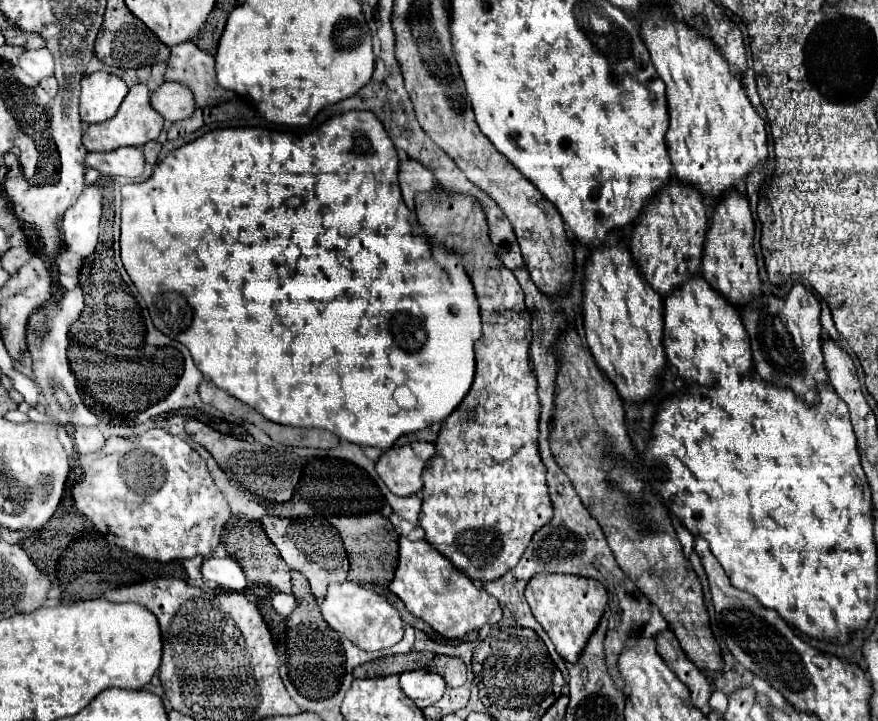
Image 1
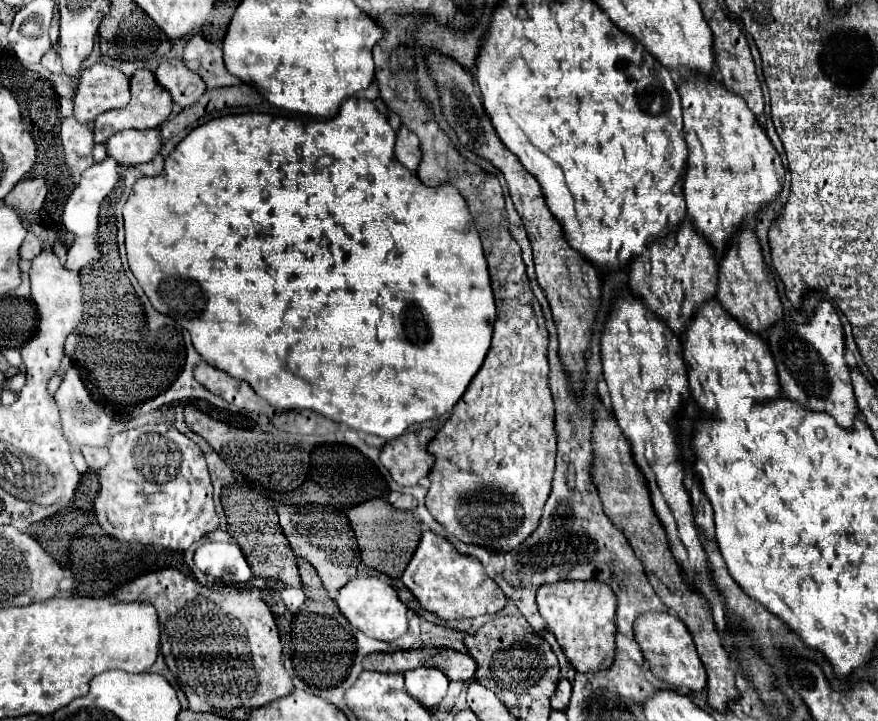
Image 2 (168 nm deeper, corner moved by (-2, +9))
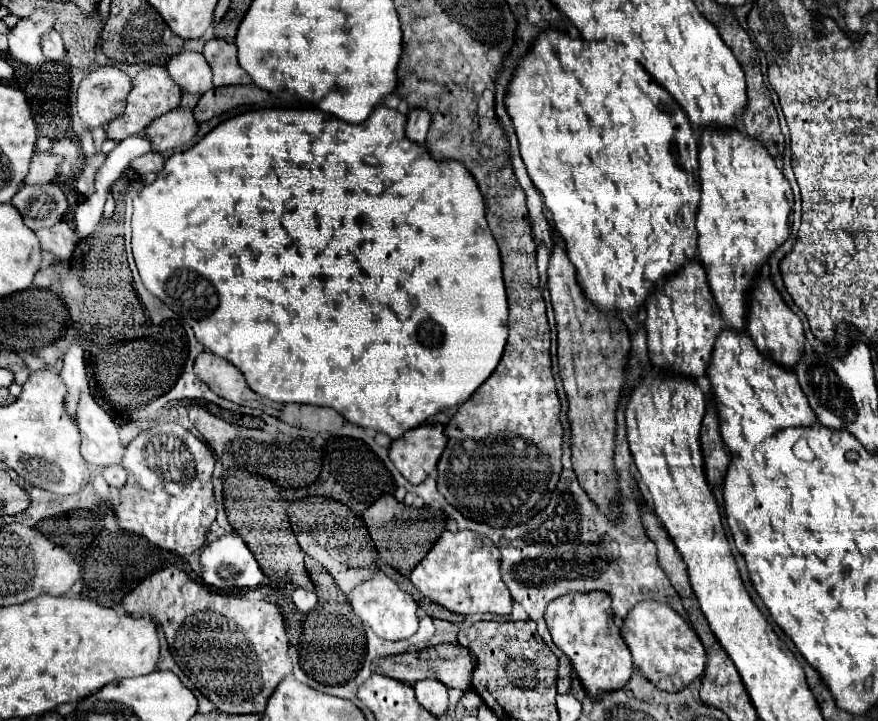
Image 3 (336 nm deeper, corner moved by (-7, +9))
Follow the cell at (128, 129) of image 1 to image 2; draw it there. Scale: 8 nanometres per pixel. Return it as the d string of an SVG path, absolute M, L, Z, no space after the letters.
M139 69L133 77L131 77L131 101L125 109L113 109L107 111L103 115L97 117L95 121L95 143L107 143L107 139L119 131L125 129L149 129L149 127L159 127L163 121L167 121L167 117L171 115L171 107L173 107L173 99L171 95L157 83L155 75L147 69Z

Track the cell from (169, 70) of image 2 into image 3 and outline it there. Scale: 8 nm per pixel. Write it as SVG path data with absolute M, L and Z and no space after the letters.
M182 51L168 61L166 69L182 91L204 95L214 87L210 65L206 63L202 53Z

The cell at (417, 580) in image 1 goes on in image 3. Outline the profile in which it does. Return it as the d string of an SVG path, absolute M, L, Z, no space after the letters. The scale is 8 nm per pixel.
M444 531L434 547L428 551L428 555L414 567L410 581L432 603L458 615L508 615L512 611L512 597L500 577L498 549L488 537L476 535L472 531Z

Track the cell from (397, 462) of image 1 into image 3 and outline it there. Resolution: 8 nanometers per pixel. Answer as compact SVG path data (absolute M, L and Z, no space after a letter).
M422 425L422 427L416 427L410 433L406 431L406 435L402 439L392 441L392 445L390 445L390 461L394 463L394 467L412 485L418 485L418 483L422 483L436 469L436 463L438 463L442 451L444 451L444 447L446 447L444 427L442 425Z

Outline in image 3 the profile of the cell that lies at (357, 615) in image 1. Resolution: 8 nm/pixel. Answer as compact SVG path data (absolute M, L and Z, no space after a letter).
M374 577L366 583L360 583L358 587L354 587L348 599L362 623L370 625L372 631L382 639L400 641L412 637L418 631L418 603L408 593L404 593L390 577Z

